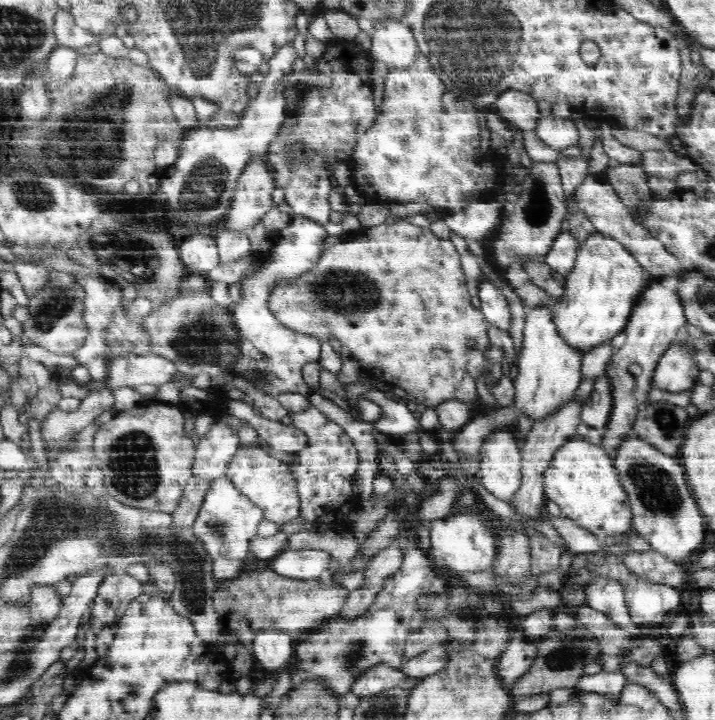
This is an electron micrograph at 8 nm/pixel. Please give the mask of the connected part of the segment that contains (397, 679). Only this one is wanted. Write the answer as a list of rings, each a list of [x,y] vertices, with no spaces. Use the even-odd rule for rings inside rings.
[[[376,664],[366,674],[360,674],[358,680],[354,680],[351,691],[360,698],[374,696],[374,694],[380,694],[384,690],[400,686],[406,677],[408,676],[405,676],[400,668]]]

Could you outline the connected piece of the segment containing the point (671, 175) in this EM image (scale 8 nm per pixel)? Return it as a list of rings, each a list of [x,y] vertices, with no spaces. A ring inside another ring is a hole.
[[[644,150],[642,151],[642,166],[648,176],[657,175],[660,178],[676,180],[680,172],[694,172],[699,166],[687,156],[680,156],[674,150]]]

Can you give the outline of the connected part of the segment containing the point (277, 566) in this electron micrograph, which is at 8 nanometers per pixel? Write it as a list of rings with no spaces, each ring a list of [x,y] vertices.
[[[286,548],[271,560],[270,567],[285,578],[306,581],[326,577],[330,564],[332,558],[325,550]]]

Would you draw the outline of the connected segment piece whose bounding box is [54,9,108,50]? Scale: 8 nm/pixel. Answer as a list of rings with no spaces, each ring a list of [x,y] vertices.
[[[60,9],[54,18],[54,32],[59,46],[67,46],[78,50],[88,44],[99,42],[108,34],[104,31],[100,36],[96,37],[87,30],[78,28],[75,18],[70,11]]]

